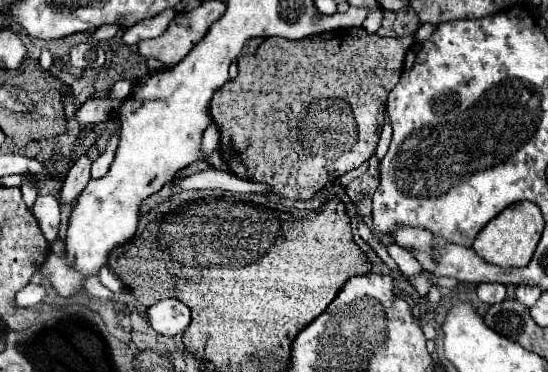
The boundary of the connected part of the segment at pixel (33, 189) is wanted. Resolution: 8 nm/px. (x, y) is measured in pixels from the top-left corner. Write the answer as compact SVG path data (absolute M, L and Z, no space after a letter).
M21 183L21 193L23 193L23 201L27 203L27 207L31 209L37 199L37 183Z

